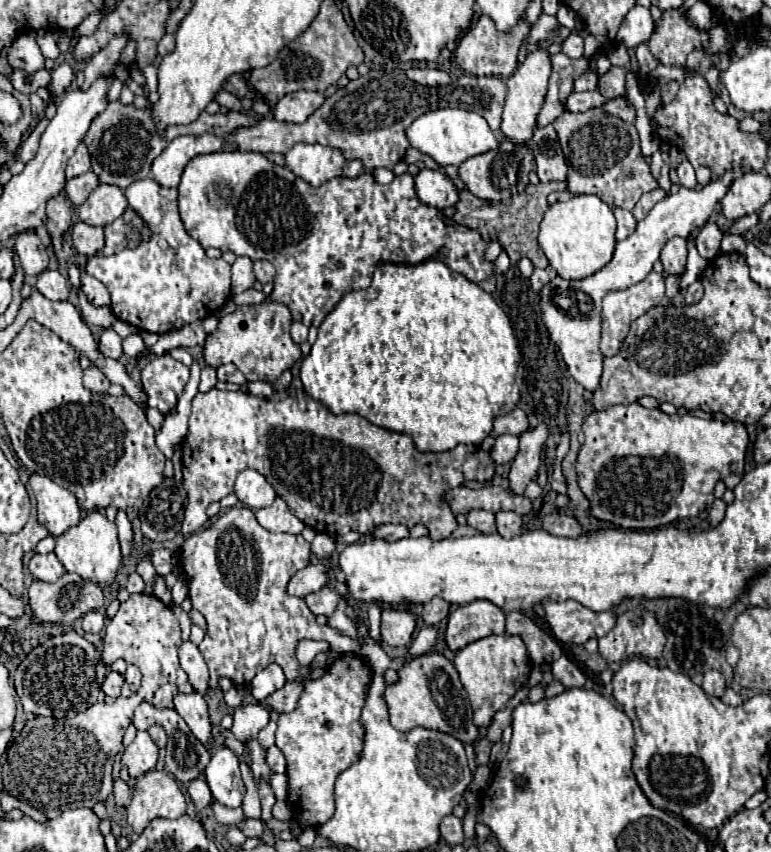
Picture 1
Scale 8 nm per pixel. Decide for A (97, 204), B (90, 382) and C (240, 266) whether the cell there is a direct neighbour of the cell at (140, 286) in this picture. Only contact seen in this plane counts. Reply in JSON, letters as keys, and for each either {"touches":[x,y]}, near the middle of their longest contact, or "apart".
{"A":{"touches":[126,198]},"B":"apart","C":{"touches":[230,280]}}

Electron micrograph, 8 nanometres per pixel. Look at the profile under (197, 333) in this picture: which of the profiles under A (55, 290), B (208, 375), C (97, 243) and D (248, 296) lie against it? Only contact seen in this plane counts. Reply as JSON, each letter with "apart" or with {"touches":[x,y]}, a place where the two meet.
{"A":"apart","B":"apart","C":"apart","D":"apart"}

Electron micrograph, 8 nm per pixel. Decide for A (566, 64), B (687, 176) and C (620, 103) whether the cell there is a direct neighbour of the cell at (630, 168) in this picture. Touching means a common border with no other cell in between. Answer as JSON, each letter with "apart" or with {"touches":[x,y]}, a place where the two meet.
{"A":{"touches":[558,116]},"B":"apart","C":{"touches":[617,116]}}

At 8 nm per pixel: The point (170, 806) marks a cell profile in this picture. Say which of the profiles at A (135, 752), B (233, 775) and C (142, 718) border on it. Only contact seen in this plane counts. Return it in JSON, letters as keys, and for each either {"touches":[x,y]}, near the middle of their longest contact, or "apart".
{"A":{"touches":[147,771]},"B":"apart","C":{"touches":[170,773]}}

